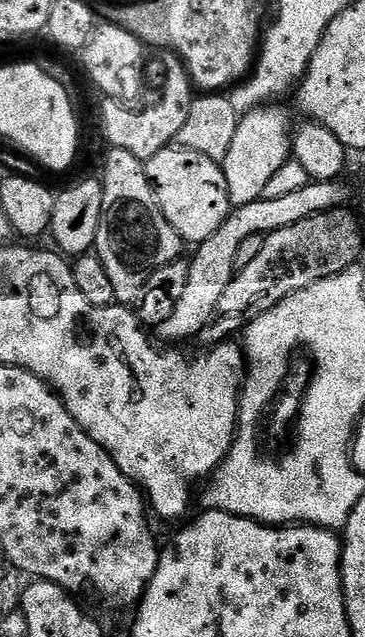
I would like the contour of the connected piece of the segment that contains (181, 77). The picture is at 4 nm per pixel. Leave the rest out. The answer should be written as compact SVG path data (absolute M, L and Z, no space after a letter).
M175 60L170 65L170 82L166 85L170 90L170 97L160 96L152 107L144 111L130 110L127 106L119 105L112 99L105 98L102 101L102 119L109 146L124 149L145 163L156 153L160 153L160 149L171 146L175 142L180 129L184 127L184 122L188 119L188 111L194 100L194 93L190 91L192 83L188 78L187 70L181 60Z

